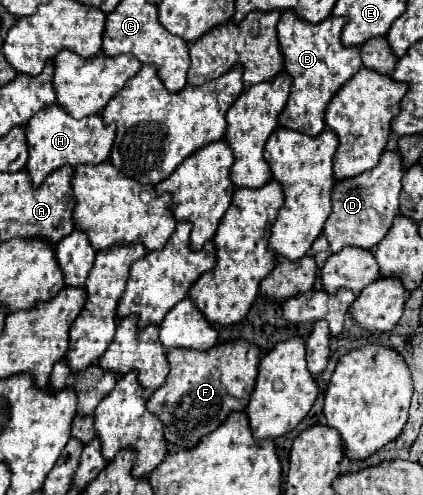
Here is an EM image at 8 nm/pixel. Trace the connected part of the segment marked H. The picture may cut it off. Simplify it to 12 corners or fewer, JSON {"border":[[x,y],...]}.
{"border":[[60,105],[26,125],[26,173],[38,187],[64,165],[108,159],[116,125]]}

